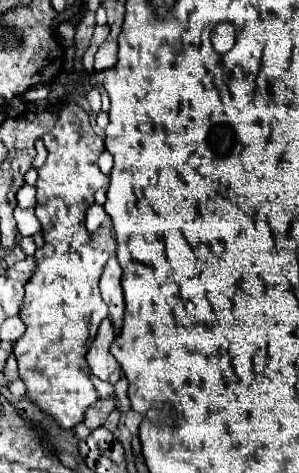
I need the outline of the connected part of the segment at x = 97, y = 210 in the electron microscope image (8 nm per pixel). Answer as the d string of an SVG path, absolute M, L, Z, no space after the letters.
M93 204L89 210L87 210L87 230L89 232L95 232L103 222L107 220L107 212L103 210L103 206L99 204Z

